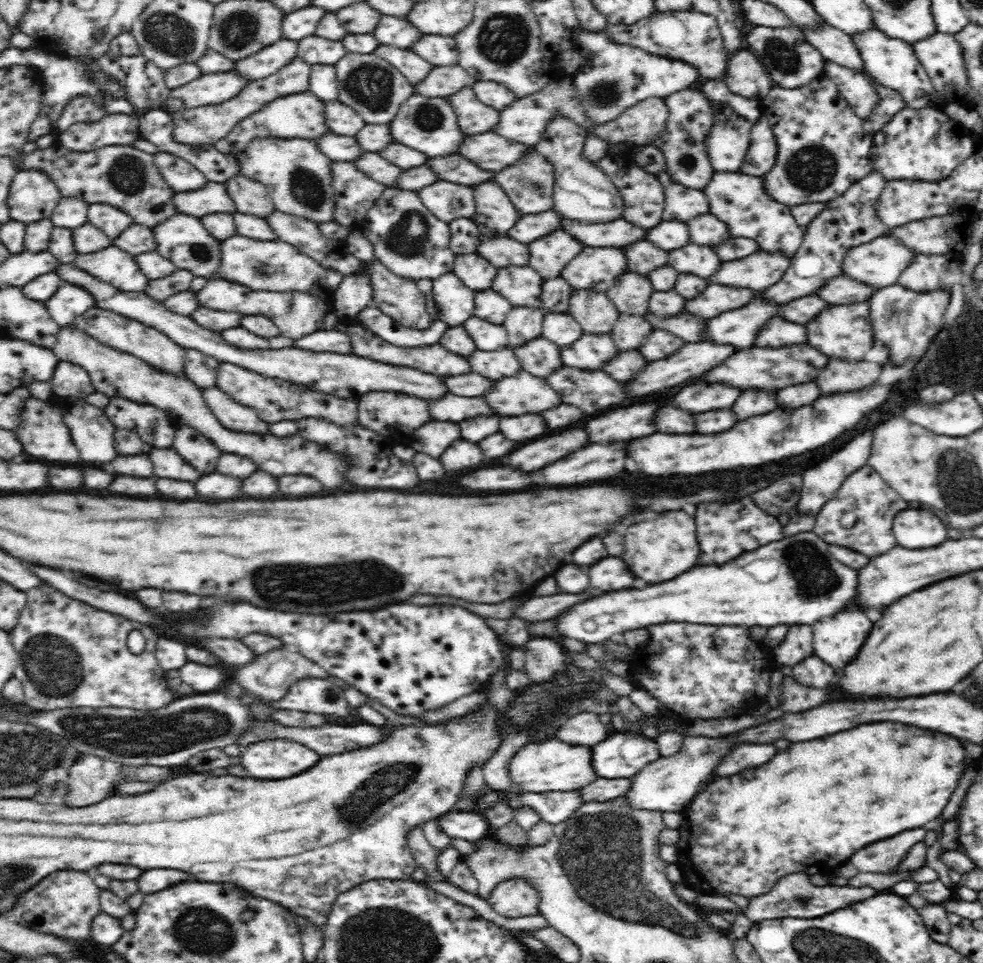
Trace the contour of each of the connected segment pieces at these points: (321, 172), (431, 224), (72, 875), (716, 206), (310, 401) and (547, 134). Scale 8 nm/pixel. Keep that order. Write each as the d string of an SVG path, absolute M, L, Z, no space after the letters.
M253 138L246 150L238 156L241 175L267 187L275 210L299 216L316 223L330 222L334 218L332 160L324 156L317 144L308 139Z
M387 187L374 207L358 225L362 235L372 243L375 258L390 272L408 280L436 280L453 272L455 254L449 247L449 223L436 218L420 201L418 192Z
M61 870L48 875L38 881L34 888L24 892L14 908L8 912L14 922L34 928L36 932L56 935L65 939L75 940L76 943L84 940L92 940L90 928L102 910L100 908L100 888L94 883L94 879L86 872L75 870Z
M716 171L702 192L708 198L710 212L728 224L730 236L750 238L758 243L760 251L779 252L782 256L791 258L803 243L805 230L799 227L790 207L772 200L764 192L762 182L764 181L756 176Z
M232 363L219 364L217 382L216 386L228 393L232 400L252 407L258 412L258 416L266 422L280 422L280 420L297 421L306 417L326 419L342 427L355 425L359 422L358 412L356 412L356 399L344 400L318 392L303 384L284 382L284 380L276 380L276 378L266 378L266 376L260 376L260 374L250 372L246 368L238 368L238 366L234 366Z
M554 115L533 148L542 153L553 165L555 177L554 211L561 217L586 223L605 223L620 219L624 212L624 199L614 182L598 166L584 160L582 151L588 130L574 120Z

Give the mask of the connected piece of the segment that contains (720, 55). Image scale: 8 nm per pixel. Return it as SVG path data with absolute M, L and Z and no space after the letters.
M656 11L634 24L608 23L605 31L616 44L628 44L656 56L682 60L686 64L696 67L697 73L704 80L722 79L731 55L722 42L716 18L702 12Z

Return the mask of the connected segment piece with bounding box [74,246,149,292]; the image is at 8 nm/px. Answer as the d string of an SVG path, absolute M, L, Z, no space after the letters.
M108 246L102 252L94 254L82 254L74 264L124 292L144 292L149 281L136 264L134 256L114 246Z

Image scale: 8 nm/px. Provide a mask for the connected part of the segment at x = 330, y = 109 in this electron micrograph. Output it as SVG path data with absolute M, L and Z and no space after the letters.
M325 101L325 123L330 132L342 136L355 136L366 124L352 107L340 101Z

